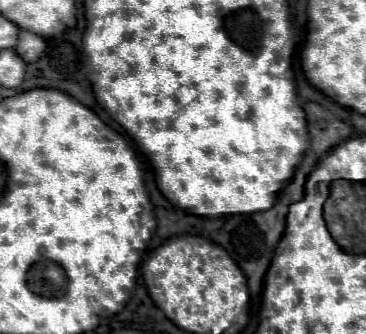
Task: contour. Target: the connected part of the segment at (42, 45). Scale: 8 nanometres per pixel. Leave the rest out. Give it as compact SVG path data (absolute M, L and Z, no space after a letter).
M24 29L20 31L16 51L18 51L18 55L22 55L22 59L26 63L38 61L38 57L44 53L44 49L46 49L46 39L42 39L40 35L34 35L30 31L24 31Z

